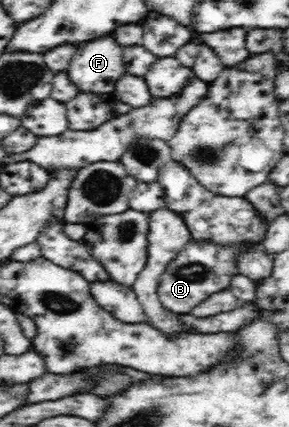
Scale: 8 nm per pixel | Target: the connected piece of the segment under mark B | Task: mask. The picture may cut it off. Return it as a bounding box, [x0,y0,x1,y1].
[158,241,248,313]

